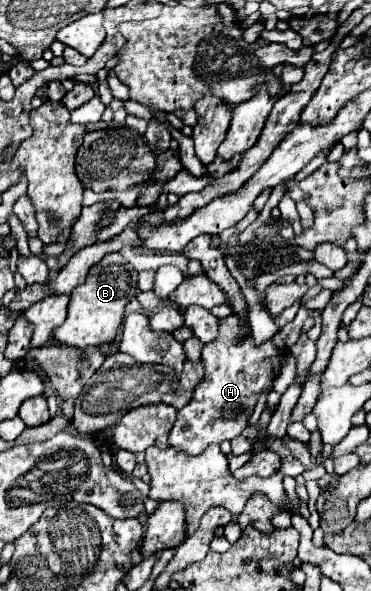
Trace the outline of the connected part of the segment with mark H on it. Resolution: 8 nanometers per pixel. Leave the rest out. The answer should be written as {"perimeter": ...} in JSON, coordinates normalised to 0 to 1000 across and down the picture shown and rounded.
{"perimeter":[[[620,533],[593,540],[588,574],[544,591],[544,611],[555,635],[544,648],[528,651],[518,675],[501,689],[480,695],[474,716],[458,729],[458,756],[501,770],[534,770],[571,750],[625,746],[668,719],[668,706],[701,672],[706,658],[733,651],[760,621],[755,591],[722,577],[701,587],[685,584],[679,567],[658,577],[642,577],[642,536]]]}

